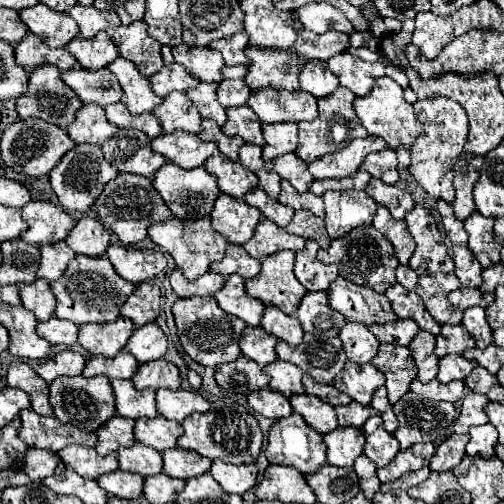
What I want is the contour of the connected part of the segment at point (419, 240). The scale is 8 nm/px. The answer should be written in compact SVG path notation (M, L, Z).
M415 206L407 216L407 230L413 236L417 248L409 260L409 266L417 274L433 274L433 272L451 272L453 260L443 244L441 232L437 230L435 218L423 208Z

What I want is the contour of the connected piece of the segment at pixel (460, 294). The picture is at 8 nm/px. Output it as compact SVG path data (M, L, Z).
M459 288L459 290L455 290L455 292L451 292L449 294L449 302L453 304L453 306L457 306L459 310L467 310L467 308L471 308L471 306L483 306L483 308L487 308L487 305L490 305L495 300L495 294L485 293L481 294L481 290L477 290L477 288Z

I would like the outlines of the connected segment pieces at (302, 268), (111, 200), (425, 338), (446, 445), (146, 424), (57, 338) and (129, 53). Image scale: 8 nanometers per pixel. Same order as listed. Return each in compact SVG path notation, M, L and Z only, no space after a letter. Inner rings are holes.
M307 240L305 250L295 254L295 276L307 290L327 290L329 284L337 278L337 266L335 264L321 264L317 260L317 242Z
M119 174L117 178L113 178L113 182L105 184L101 198L97 198L97 202L95 202L95 210L97 210L101 224L107 230L111 230L113 234L117 234L117 238L125 246L133 246L133 244L141 242L147 236L147 228L151 224L165 222L171 218L169 208L163 204L161 196L157 194L157 190L151 184L151 180L145 176L137 176L137 174Z
M419 330L417 336L413 338L413 342L409 344L411 358L417 368L417 380L421 380L421 382L429 382L437 374L439 358L435 356L433 348L435 348L435 336L425 330Z
M453 434L445 442L441 442L431 458L429 468L433 472L447 472L453 470L465 456L465 446L469 442L469 434Z
M163 416L157 418L141 418L135 422L135 440L163 452L167 448L175 448L183 428L175 420L165 420Z
M55 316L51 320L47 320L47 322L39 322L37 324L37 334L41 338L45 338L47 342L51 342L51 344L71 346L71 344L77 342L77 332L79 332L77 324L59 320Z
M137 20L129 26L107 28L105 32L117 46L119 56L129 58L129 62L133 62L145 78L151 78L163 68L161 44L147 34L147 24L143 20Z

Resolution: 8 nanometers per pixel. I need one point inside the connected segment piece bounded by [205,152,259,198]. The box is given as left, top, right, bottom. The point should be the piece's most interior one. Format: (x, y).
(233, 178)

